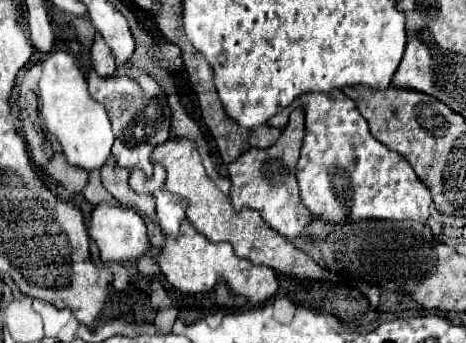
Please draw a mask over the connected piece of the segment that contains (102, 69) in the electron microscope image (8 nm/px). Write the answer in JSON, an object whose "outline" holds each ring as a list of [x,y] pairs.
{"outline":[[[99,32],[95,34],[95,42],[91,46],[91,62],[93,62],[93,68],[99,72],[99,76],[111,76],[111,72],[115,72],[115,60],[103,36],[99,36]]]}

